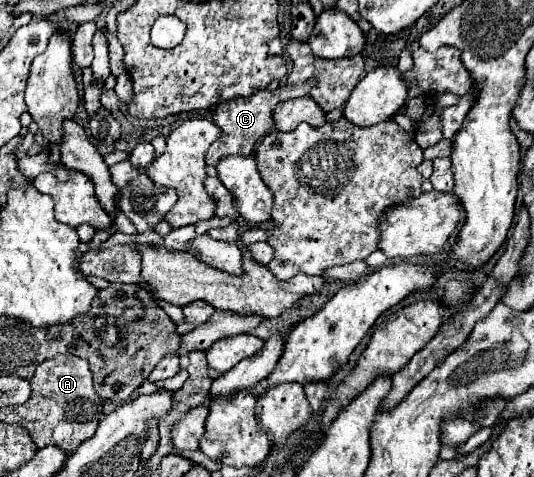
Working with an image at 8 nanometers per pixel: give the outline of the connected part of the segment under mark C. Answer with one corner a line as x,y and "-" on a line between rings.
300,82
296,86
292,84
282,84
278,90
258,90
254,92
250,98
232,98
228,102
222,102
218,106
218,110
214,112
212,120
214,124
220,128
220,138
216,142
212,142
212,146
206,152
206,164
208,166
216,166
216,162
220,162
220,158
224,156
232,156
232,154
240,154
240,156
250,156
254,152
256,142
266,136
272,130
272,108
282,102
282,100
290,100
290,98
298,98
298,96
306,96
308,90
312,88
312,82

